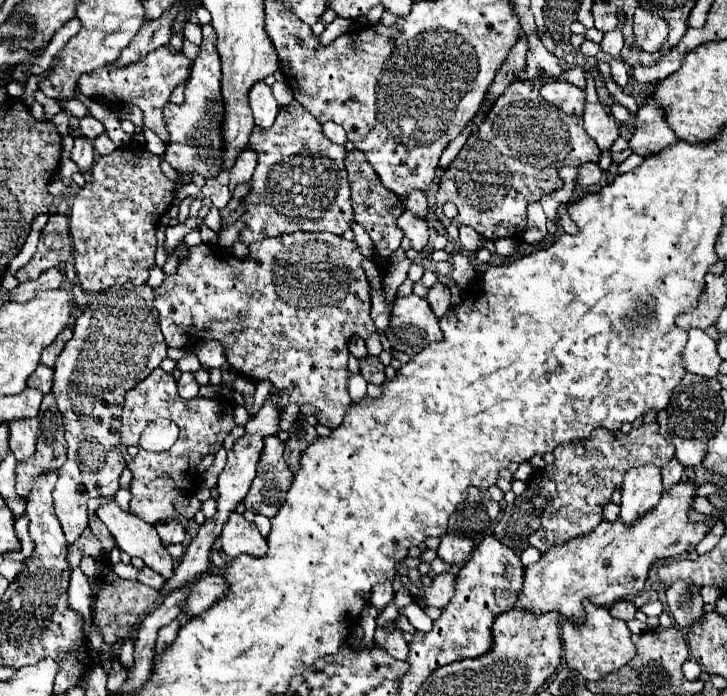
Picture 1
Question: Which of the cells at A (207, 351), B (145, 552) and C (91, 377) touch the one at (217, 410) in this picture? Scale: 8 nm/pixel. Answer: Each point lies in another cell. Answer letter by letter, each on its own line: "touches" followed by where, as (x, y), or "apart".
A: apart
B: touches (141, 518)
C: touches (121, 414)

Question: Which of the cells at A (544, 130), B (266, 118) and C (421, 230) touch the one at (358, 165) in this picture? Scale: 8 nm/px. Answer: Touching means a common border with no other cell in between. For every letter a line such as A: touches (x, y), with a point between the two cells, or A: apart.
A: apart
B: apart
C: touches (398, 226)

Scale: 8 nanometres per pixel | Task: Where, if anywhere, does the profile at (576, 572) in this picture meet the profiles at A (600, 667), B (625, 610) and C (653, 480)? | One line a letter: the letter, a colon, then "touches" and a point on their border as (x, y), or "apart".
A: touches (585, 612)
B: touches (619, 600)
C: touches (641, 515)

